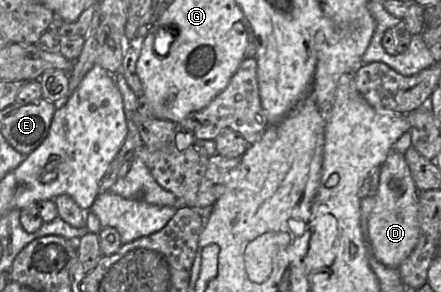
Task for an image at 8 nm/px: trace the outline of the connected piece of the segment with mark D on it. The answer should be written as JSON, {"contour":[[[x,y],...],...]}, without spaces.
{"contour":[[[392,150],[380,169],[375,205],[368,219],[368,233],[373,256],[383,265],[398,269],[419,238],[418,189],[404,154]]]}

